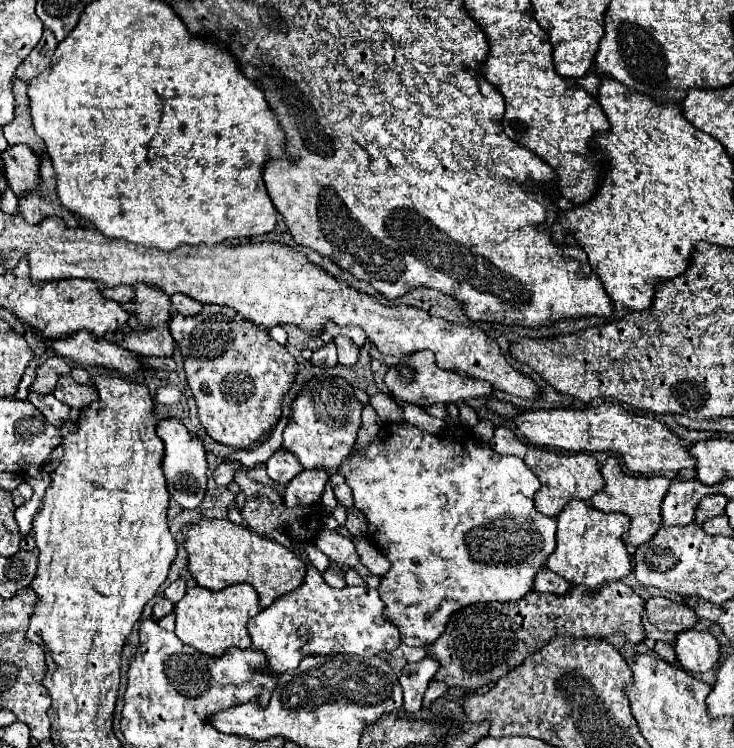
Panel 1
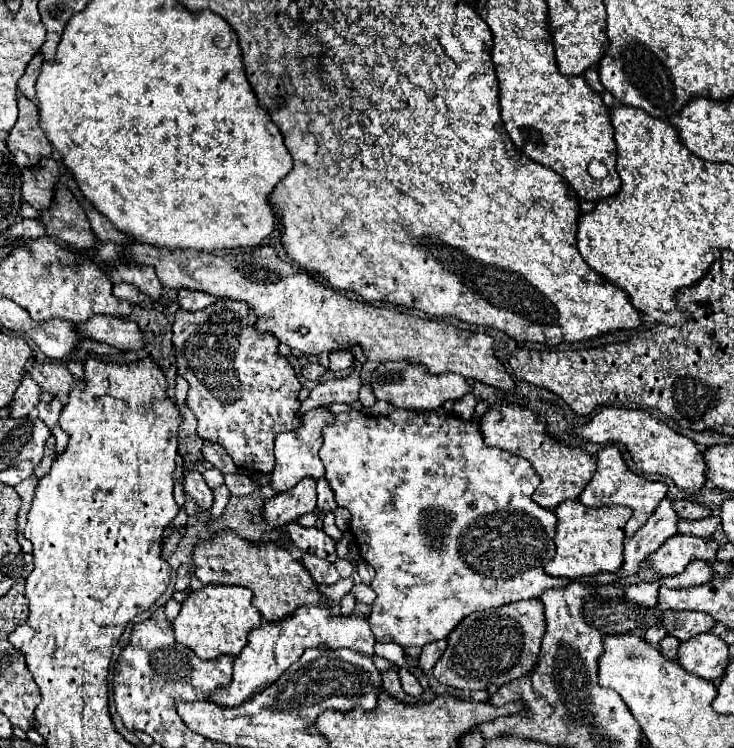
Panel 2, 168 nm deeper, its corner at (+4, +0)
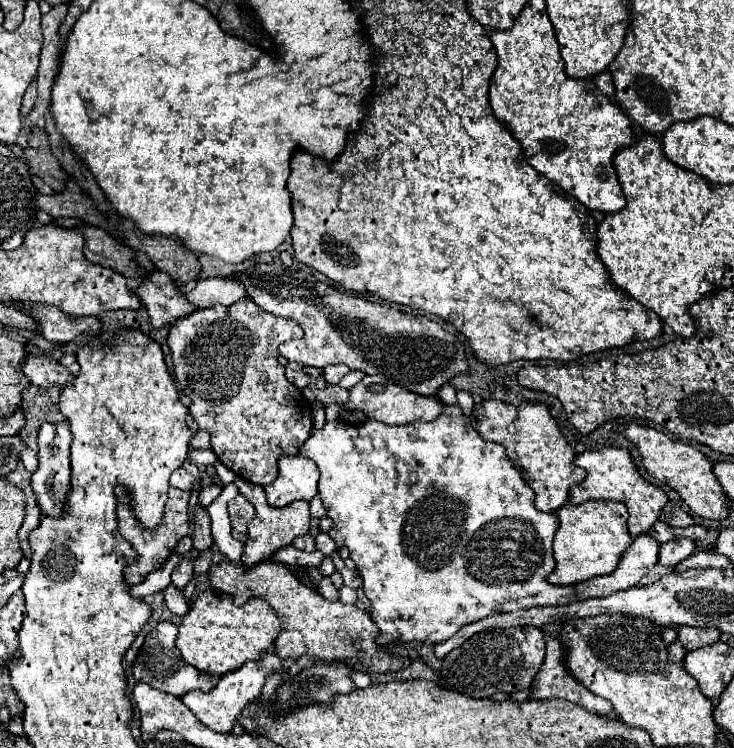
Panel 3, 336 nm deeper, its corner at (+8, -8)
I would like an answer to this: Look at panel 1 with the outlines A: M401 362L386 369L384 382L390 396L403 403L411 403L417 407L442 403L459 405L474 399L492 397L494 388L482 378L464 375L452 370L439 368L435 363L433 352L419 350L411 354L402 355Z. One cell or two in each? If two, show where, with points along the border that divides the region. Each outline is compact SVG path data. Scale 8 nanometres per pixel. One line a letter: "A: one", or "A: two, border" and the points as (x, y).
A: one

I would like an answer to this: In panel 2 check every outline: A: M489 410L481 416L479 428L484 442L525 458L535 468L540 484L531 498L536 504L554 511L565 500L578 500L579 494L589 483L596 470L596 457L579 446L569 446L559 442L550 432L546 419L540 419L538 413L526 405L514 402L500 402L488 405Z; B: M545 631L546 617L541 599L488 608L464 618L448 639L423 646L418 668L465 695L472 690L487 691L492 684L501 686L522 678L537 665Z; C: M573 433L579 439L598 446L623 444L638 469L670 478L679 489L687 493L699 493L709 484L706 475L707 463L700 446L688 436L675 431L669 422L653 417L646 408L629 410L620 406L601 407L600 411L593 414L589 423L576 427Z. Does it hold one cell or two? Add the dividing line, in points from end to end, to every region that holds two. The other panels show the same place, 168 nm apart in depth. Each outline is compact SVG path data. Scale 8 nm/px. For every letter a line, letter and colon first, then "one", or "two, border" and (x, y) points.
A: one
B: two, border (448, 639), (446, 648), (431, 668), (431, 673)
C: one

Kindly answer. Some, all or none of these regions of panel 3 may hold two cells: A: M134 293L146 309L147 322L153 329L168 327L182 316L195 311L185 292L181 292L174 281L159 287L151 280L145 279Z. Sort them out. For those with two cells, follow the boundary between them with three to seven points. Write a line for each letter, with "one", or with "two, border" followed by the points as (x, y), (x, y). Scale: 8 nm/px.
A: one

